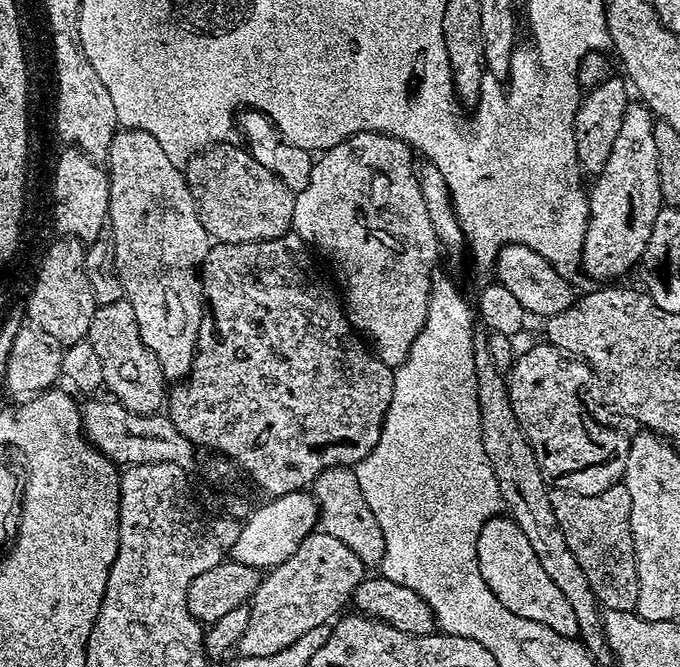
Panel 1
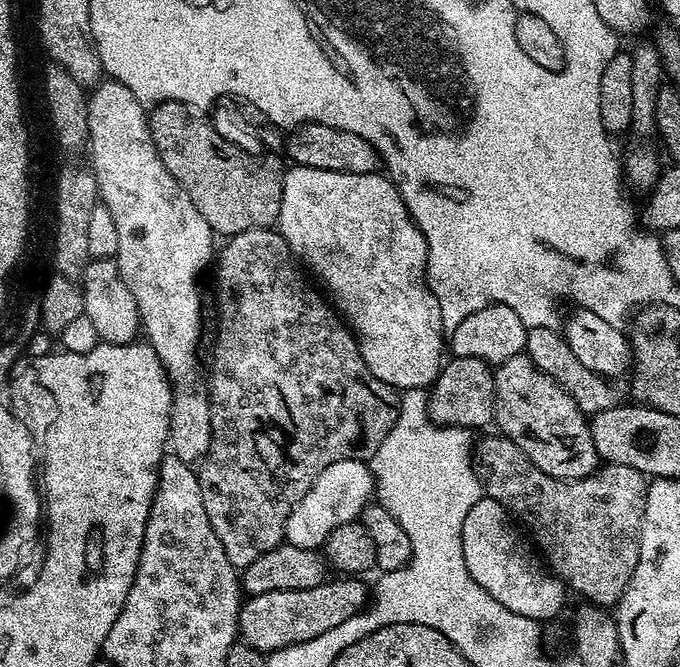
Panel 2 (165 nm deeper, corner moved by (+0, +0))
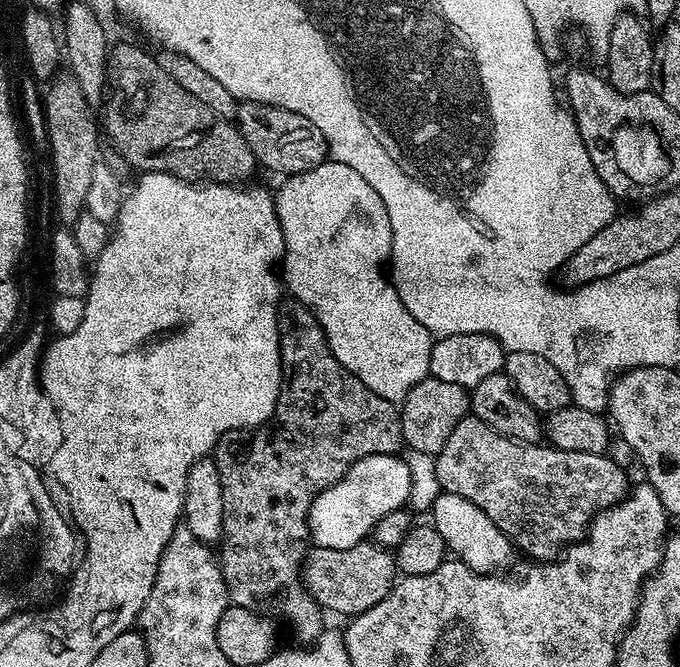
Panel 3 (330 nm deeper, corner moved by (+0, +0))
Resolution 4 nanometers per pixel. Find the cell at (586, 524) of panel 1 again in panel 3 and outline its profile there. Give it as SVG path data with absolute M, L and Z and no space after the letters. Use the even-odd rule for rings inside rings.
M467 414L454 426L441 452L435 455L436 477L443 491L474 502L474 506L478 506L478 510L482 510L482 514L486 514L519 551L521 548L526 555L533 556L533 561L548 562L587 533L596 513L623 500L629 491L627 474L609 456L567 452L544 442L527 444L511 440L476 416Z

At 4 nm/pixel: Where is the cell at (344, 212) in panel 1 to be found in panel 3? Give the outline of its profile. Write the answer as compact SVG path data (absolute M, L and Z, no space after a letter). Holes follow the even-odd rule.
M331 158L326 159L316 169L306 170L305 173L294 173L283 182L285 184L280 189L275 189L274 199L276 201L276 213L280 219L282 234L284 235L282 284L287 295L289 292L292 295L289 297L295 303L304 305L305 308L309 308L316 315L316 321L320 323L326 334L326 342L330 346L334 358L338 358L338 362L346 371L354 374L354 378L358 378L370 390L374 390L374 394L393 402L403 401L412 387L417 386L423 379L429 377L430 350L434 343L434 336L433 333L426 330L426 326L422 326L422 322L418 322L418 318L414 318L414 314L410 314L410 310L404 308L404 303L396 293L395 284L386 275L386 265L389 263L392 254L392 227L384 199L378 194L378 190L374 190L374 186L370 186L370 182L366 182L366 178L362 178L362 174L358 174L358 170L350 170L350 166Z

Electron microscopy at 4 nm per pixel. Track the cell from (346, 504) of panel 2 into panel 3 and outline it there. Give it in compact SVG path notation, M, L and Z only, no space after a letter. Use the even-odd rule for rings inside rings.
M374 454L354 462L334 486L322 490L308 511L308 535L317 548L350 550L369 539L374 525L409 503L410 466L396 454Z

